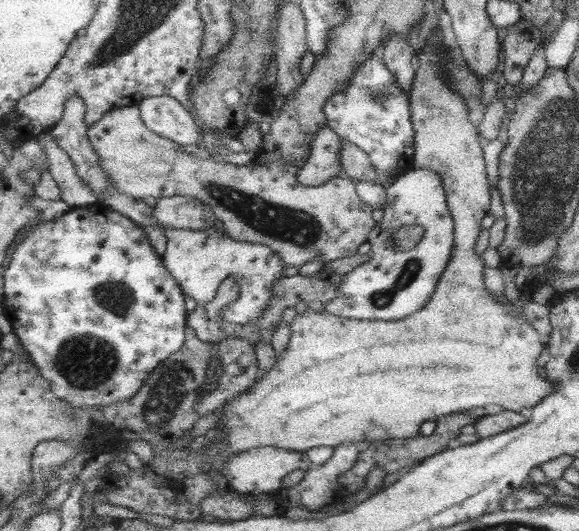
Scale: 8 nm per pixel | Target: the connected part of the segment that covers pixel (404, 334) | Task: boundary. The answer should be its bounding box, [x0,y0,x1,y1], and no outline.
[204,25,551,474]

